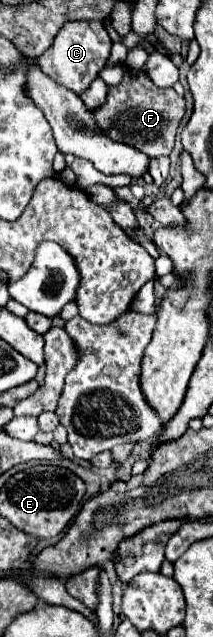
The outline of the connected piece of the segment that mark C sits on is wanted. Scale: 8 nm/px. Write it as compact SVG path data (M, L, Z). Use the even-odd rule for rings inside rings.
M70 21L56 35L56 41L48 49L48 53L44 53L38 59L38 65L58 85L64 85L74 93L82 93L98 77L98 71L104 69L108 57L110 57L110 45L106 45L106 29L102 23Z

